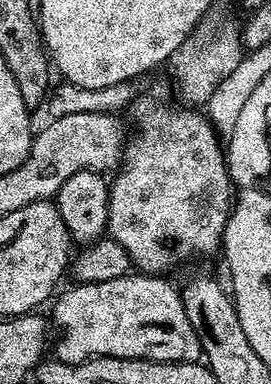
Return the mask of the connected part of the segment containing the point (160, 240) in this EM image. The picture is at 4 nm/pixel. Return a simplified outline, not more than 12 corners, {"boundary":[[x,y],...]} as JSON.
{"boundary":[[154,95],[109,180],[109,238],[165,276],[236,194],[201,110]]}

